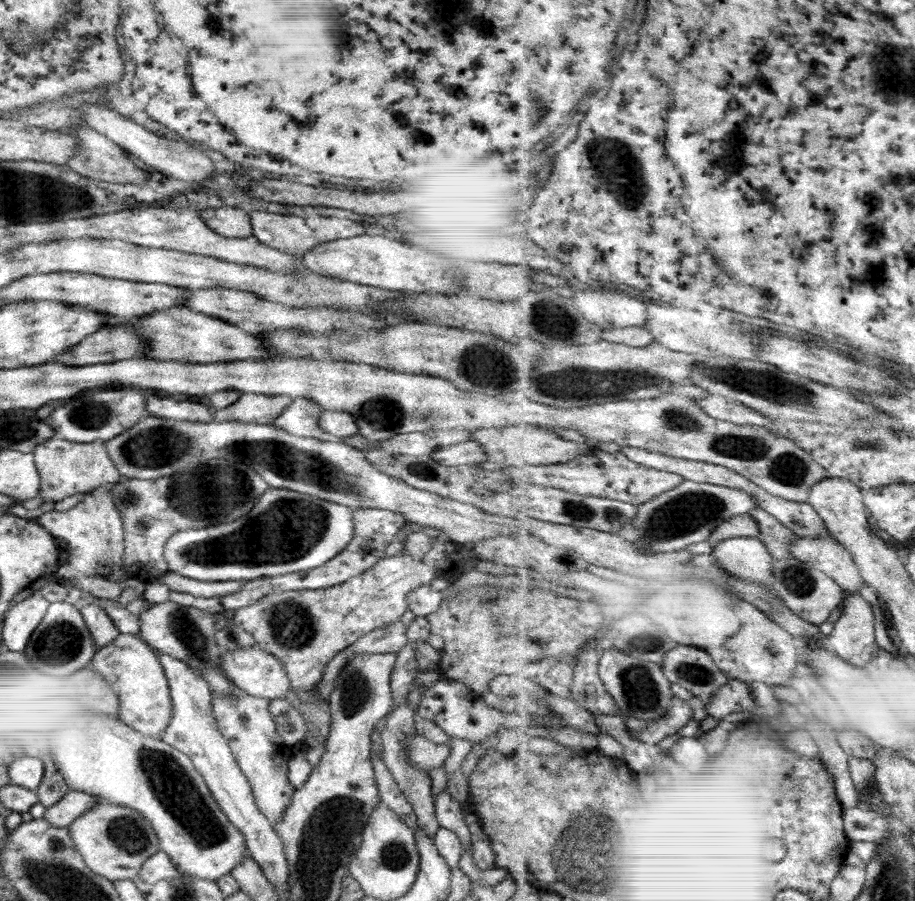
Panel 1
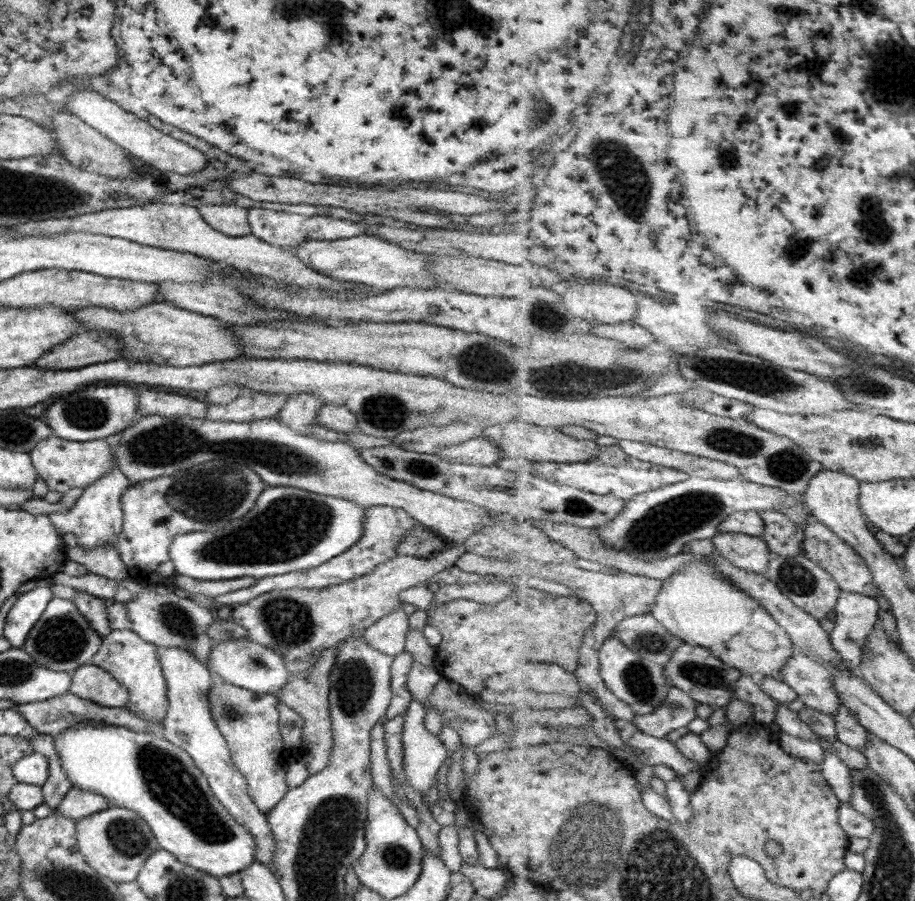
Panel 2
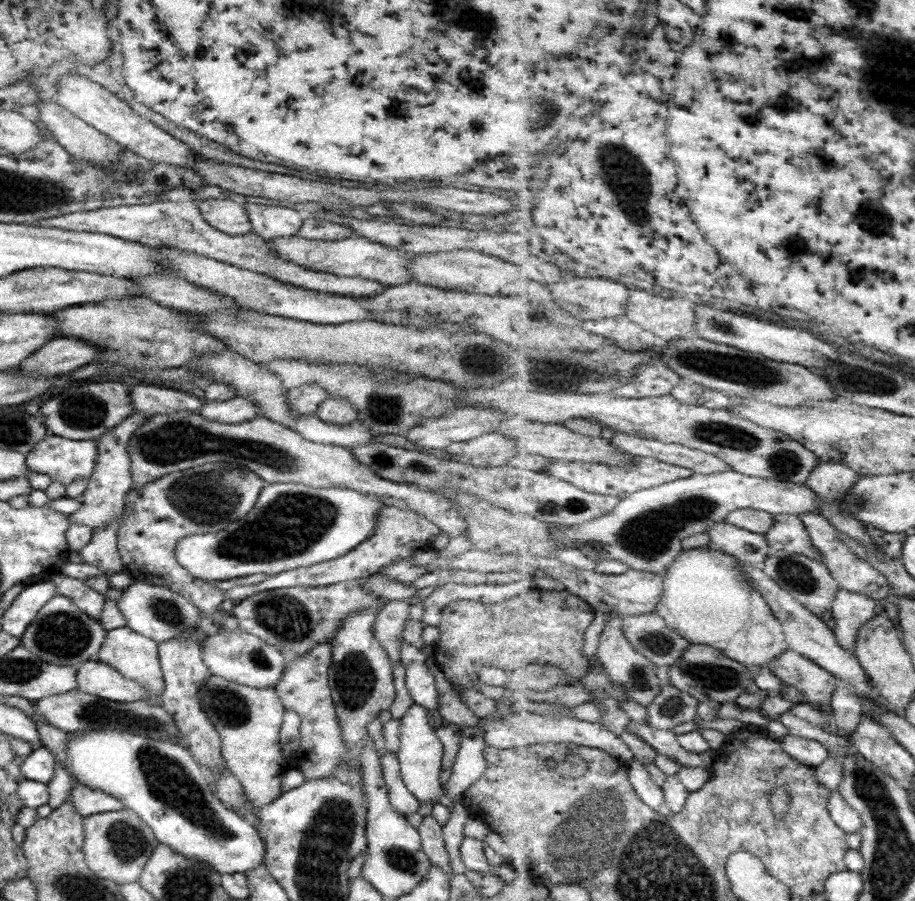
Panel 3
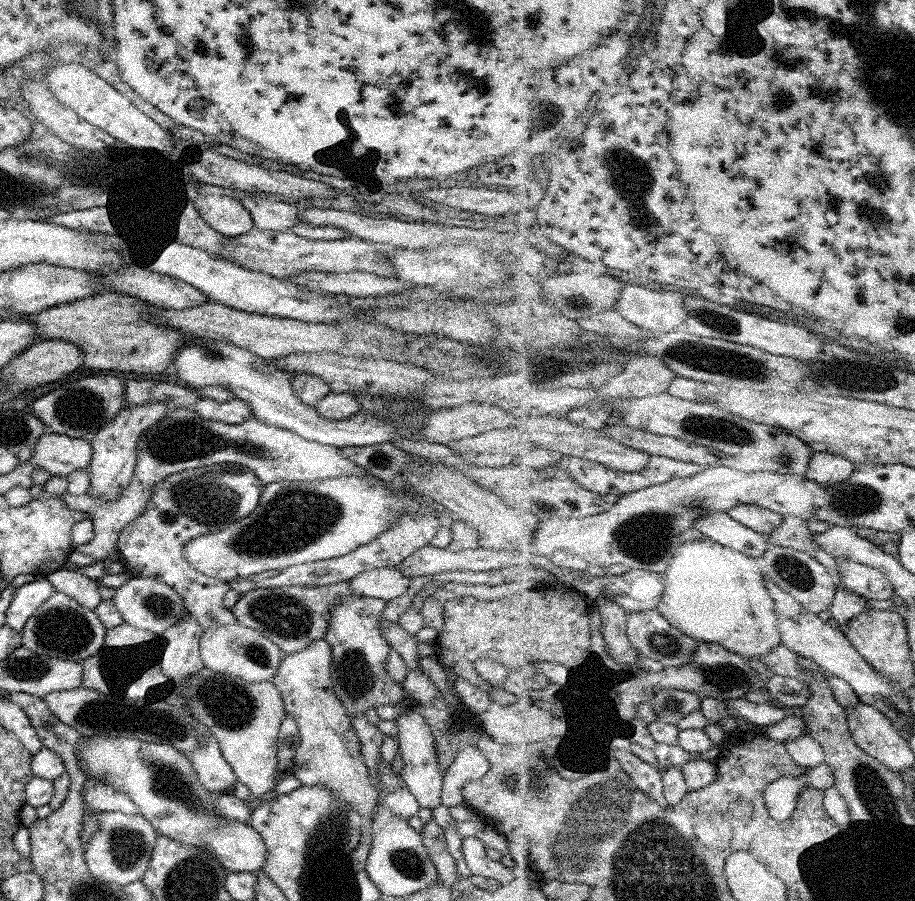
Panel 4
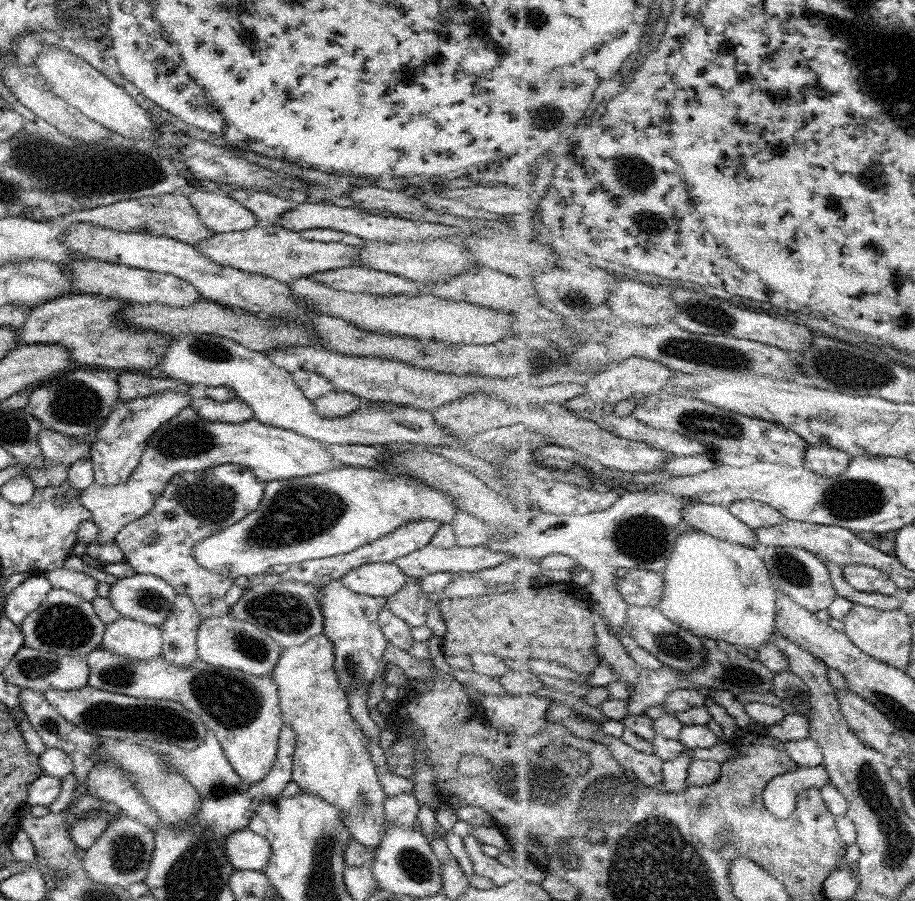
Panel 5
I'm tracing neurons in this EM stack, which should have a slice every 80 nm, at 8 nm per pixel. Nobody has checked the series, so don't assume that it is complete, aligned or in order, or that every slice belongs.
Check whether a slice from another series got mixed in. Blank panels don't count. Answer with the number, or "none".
none

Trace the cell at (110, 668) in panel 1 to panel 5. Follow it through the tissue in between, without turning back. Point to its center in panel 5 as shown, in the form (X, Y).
(140, 642)

